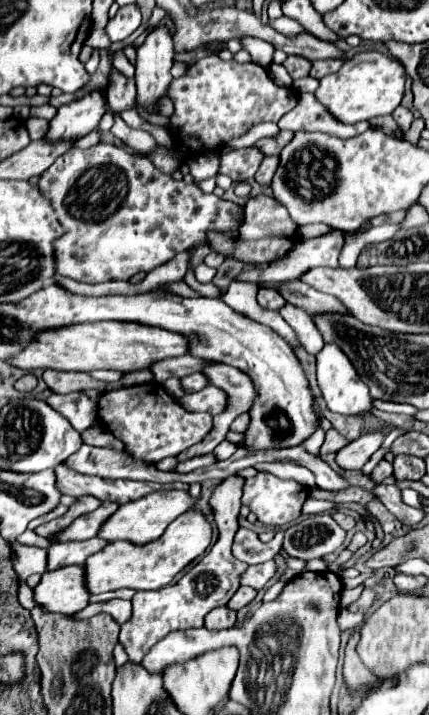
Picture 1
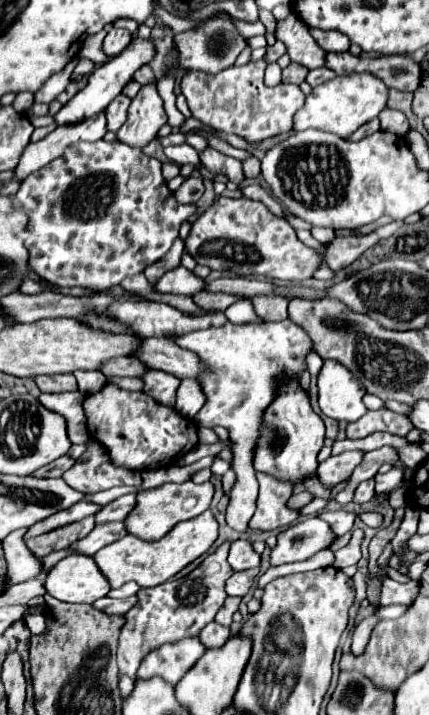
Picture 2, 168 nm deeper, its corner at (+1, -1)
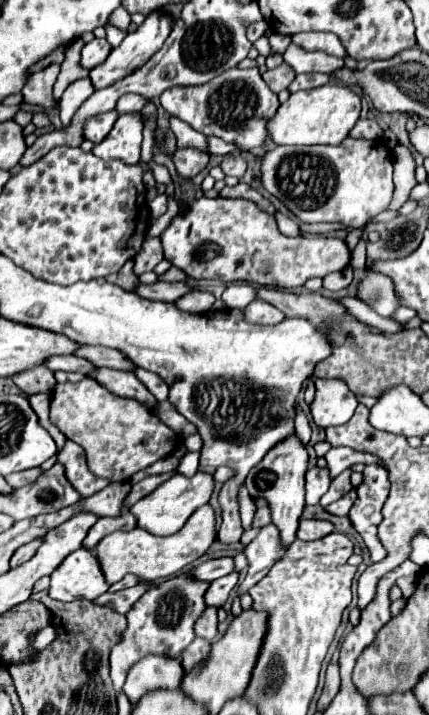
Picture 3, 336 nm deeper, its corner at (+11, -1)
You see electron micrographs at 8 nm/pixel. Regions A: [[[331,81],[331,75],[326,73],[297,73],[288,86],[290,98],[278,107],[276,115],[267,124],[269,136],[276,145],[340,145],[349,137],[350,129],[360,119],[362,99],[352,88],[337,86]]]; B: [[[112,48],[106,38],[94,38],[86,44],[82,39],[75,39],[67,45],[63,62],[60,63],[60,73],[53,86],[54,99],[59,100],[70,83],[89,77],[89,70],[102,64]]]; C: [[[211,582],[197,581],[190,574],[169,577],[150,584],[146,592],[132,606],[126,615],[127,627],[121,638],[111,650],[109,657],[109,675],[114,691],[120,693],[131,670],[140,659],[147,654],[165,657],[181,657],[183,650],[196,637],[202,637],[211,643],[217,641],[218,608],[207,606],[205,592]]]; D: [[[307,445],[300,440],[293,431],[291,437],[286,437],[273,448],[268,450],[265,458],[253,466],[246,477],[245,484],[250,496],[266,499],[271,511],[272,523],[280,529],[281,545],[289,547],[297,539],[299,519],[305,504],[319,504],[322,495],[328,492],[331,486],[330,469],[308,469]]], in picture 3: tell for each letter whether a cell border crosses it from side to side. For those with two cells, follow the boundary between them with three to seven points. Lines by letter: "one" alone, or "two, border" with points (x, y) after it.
A: two, border (331, 82), (311, 88), (291, 93)
B: two, border (85, 44), (80, 50), (80, 63), (88, 70)
C: two, border (207, 607), (194, 623), (193, 629), (196, 636)
D: two, border (309, 469), (304, 477), (305, 503)

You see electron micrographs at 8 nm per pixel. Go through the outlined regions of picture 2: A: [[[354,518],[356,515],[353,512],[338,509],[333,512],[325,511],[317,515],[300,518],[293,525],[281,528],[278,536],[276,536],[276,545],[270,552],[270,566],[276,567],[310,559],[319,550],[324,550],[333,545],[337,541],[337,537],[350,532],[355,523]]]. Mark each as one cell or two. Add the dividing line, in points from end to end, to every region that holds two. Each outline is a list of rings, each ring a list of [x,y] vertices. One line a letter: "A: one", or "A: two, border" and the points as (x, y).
A: two, border (317, 514), (327, 525), (336, 537)

